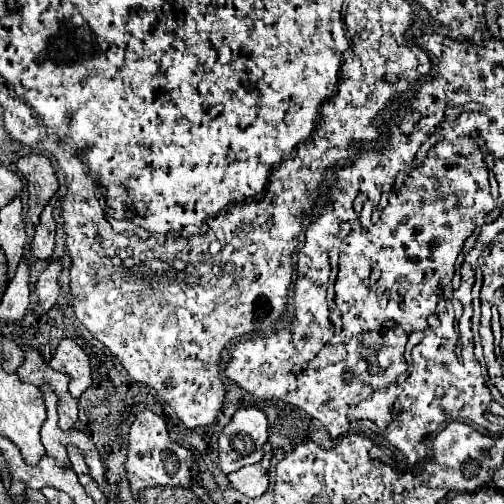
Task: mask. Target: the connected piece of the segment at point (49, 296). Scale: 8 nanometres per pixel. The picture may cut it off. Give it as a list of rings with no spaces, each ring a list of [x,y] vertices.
[[[60,260],[50,262],[48,268],[40,274],[40,278],[36,282],[36,294],[38,294],[38,306],[34,306],[36,314],[48,312],[56,304],[56,298],[60,294],[60,284],[58,284],[60,274],[62,274]]]

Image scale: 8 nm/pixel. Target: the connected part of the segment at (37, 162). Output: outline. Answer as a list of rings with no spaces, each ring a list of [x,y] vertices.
[[[26,154],[18,162],[18,172],[24,174],[28,186],[28,212],[30,220],[38,224],[38,218],[48,204],[48,200],[58,190],[58,178],[52,168],[52,162],[44,154]]]

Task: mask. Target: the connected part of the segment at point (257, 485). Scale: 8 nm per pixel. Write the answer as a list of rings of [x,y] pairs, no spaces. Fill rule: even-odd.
[[[266,442],[262,462],[252,464],[252,466],[244,466],[244,468],[228,474],[230,484],[248,498],[262,496],[268,490],[268,484],[270,484],[270,476],[268,476],[270,460],[272,460],[272,444]]]

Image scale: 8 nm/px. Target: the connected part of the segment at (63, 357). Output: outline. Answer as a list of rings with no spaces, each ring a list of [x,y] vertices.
[[[62,340],[50,362],[56,370],[70,374],[72,380],[68,390],[74,398],[78,398],[92,384],[90,358],[74,340]]]

